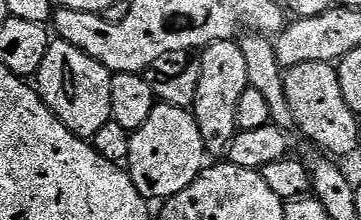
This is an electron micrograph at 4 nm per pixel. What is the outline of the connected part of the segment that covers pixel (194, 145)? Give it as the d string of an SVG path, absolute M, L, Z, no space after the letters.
M158 103L150 111L150 119L138 127L130 139L130 155L126 172L132 177L134 187L145 199L167 199L186 191L194 179L206 168L206 150L202 131L198 131L196 115L192 109Z

